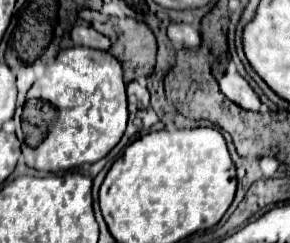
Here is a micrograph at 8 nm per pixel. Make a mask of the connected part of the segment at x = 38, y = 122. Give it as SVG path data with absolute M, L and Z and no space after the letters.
M85 46L61 50L45 76L27 92L21 124L23 156L35 170L59 172L101 160L121 140L127 126L127 94L119 60Z

